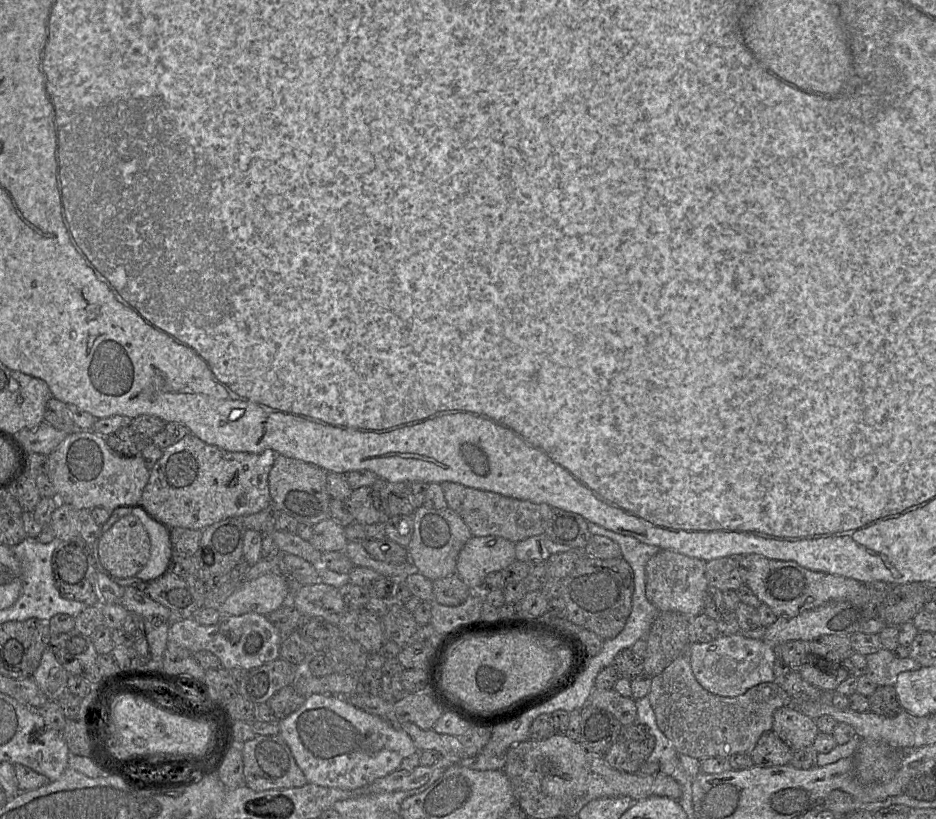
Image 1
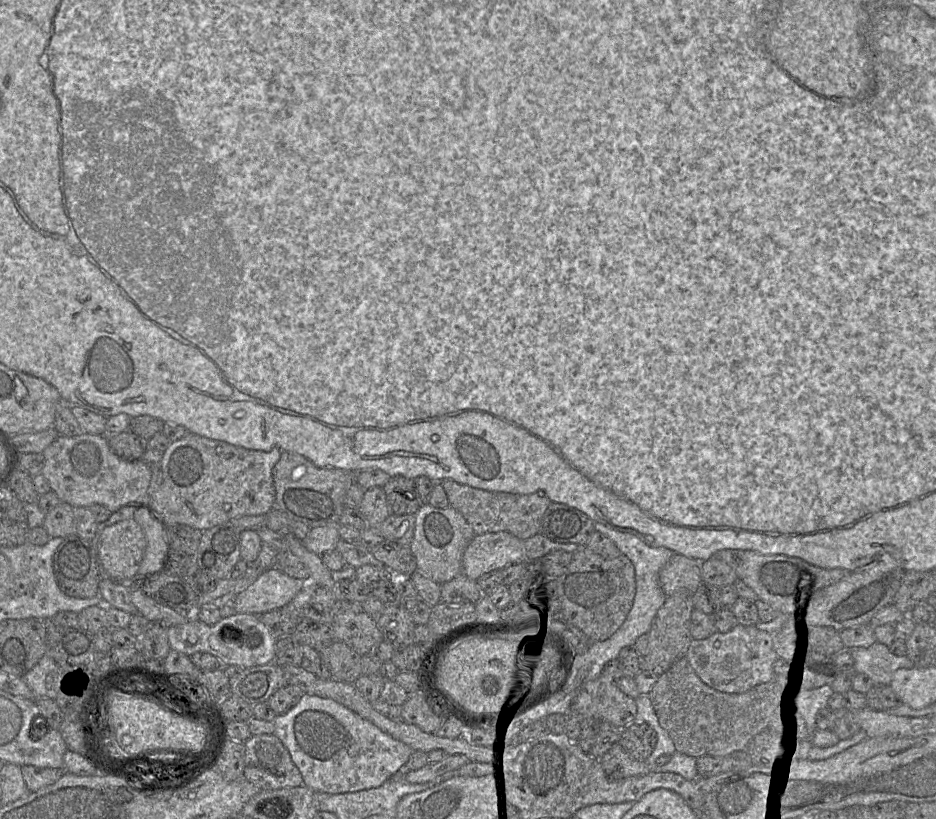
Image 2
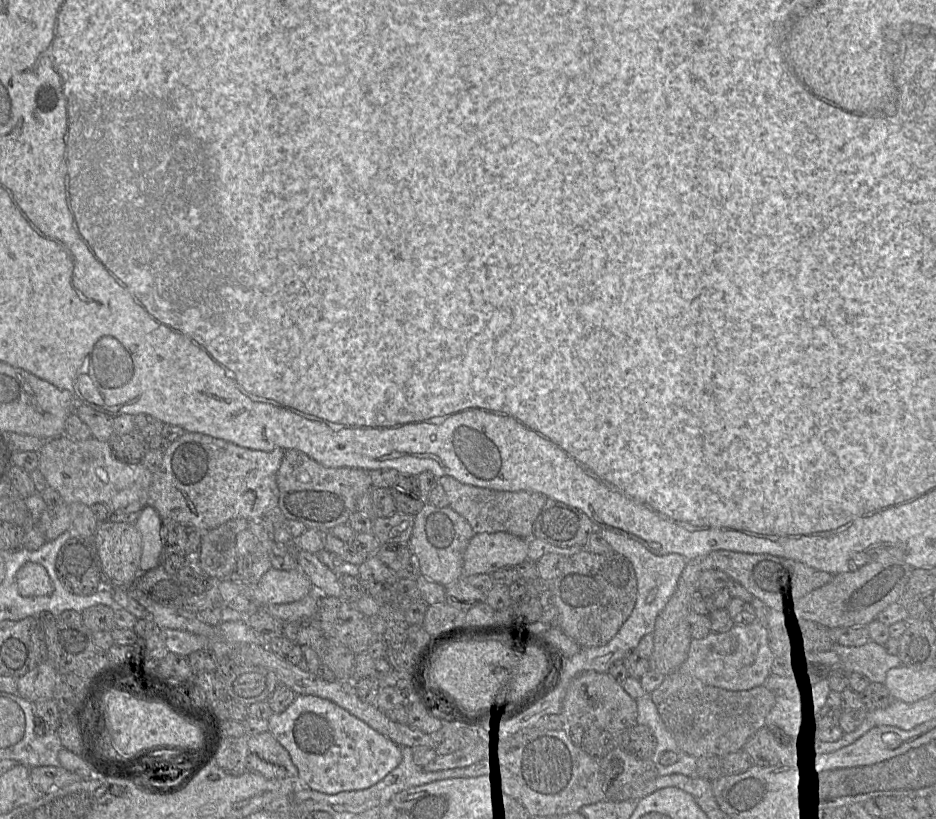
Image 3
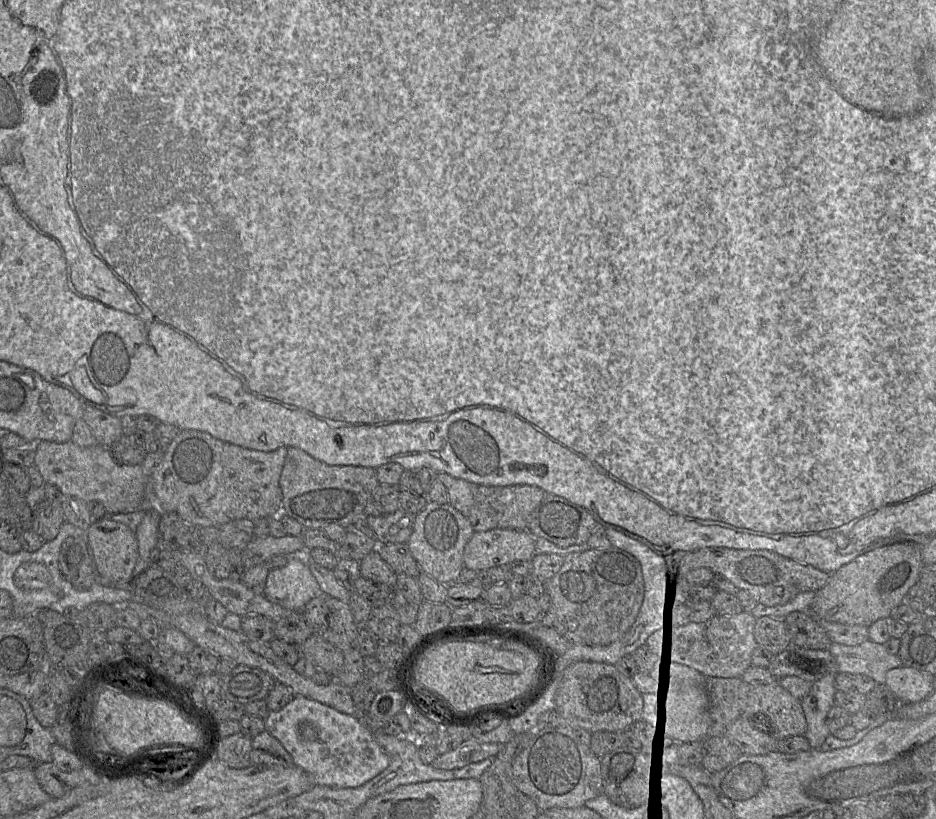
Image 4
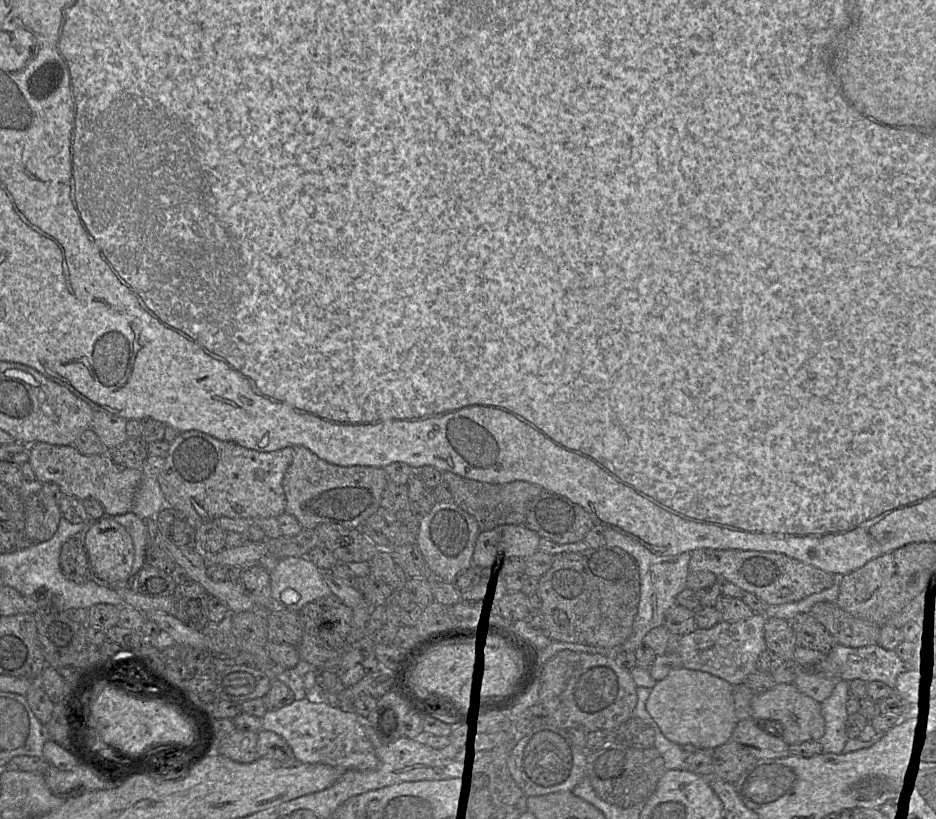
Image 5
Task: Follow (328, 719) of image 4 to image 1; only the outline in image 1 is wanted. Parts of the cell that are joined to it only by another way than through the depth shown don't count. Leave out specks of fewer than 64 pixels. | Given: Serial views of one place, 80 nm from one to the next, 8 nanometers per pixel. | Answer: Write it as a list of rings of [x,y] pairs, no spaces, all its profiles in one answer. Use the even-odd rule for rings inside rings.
[[[313,694],[306,696],[304,703],[296,711],[278,723],[279,734],[290,747],[308,783],[356,789],[398,770],[405,758],[418,752],[411,737],[391,721],[357,708],[346,697]]]

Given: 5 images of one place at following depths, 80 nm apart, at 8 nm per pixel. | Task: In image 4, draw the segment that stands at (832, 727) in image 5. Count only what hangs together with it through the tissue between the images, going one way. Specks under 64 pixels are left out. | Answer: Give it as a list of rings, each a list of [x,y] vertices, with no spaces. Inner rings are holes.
[[[824,674],[813,682],[810,693],[800,700],[807,722],[804,736],[812,748],[820,748],[826,738],[832,735],[826,718],[829,710],[836,705],[836,692],[834,675]]]

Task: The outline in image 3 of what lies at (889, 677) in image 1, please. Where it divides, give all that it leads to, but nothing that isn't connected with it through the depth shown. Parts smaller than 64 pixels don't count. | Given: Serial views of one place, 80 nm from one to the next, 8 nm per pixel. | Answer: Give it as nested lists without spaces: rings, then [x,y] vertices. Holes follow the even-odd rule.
[[[871,640],[862,646],[835,644],[832,650],[841,658],[845,671],[864,674],[874,683],[884,683],[890,669],[903,665],[898,655],[889,654],[883,645]]]

